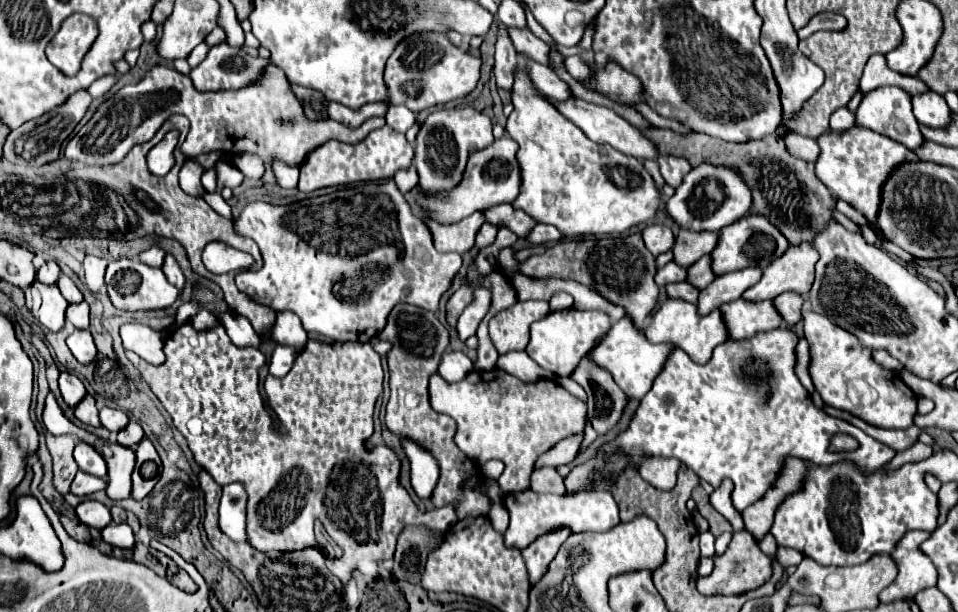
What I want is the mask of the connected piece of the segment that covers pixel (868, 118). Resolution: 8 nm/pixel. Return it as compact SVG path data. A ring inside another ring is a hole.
M879 87L879 89L867 93L855 111L855 125L871 129L871 131L879 131L881 135L887 135L887 137L903 143L911 151L919 149L921 143L925 143L925 139L919 131L919 125L911 113L911 99L899 87Z

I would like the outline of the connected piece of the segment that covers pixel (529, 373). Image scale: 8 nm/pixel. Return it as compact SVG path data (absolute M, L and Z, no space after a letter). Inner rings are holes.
M509 351L509 353L501 355L496 367L509 371L511 375L515 375L517 379L521 379L525 383L535 383L535 379L553 379L553 381L557 381L557 375L551 375L551 373L543 371L525 351Z

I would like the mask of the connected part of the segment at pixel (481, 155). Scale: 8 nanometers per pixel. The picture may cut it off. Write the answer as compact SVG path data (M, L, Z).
M503 135L501 139L493 141L483 151L473 151L469 155L459 185L443 193L421 191L421 195L417 197L417 205L423 211L423 219L427 217L427 219L437 219L439 223L455 223L463 217L469 217L475 211L483 211L499 203L511 203L519 195L519 165L515 153L517 153L517 143L509 135Z

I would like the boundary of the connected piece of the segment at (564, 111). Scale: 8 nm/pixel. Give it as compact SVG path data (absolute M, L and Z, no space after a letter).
M547 97L545 99L551 99L551 103L555 103L555 107L559 107L561 115L565 115L569 121L573 121L577 127L581 127L581 131L595 143L607 143L611 145L613 149L625 153L625 155L631 155L631 157L637 157L637 159L653 159L657 157L657 151L655 151L655 145L645 139L641 135L641 131L637 127L633 127L631 123L627 123L625 119L621 119L617 113L613 113L611 109L605 109L605 107L599 107L599 105L593 105L593 103L587 103L583 99L577 99L577 97L569 97L565 101L557 101L553 97Z

